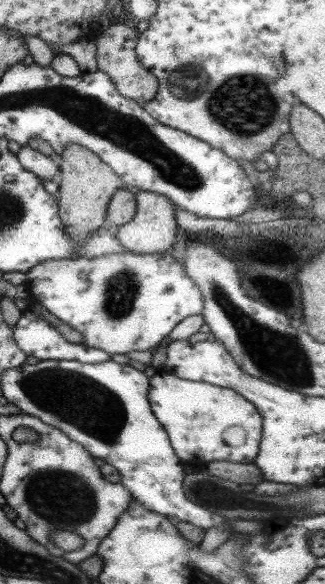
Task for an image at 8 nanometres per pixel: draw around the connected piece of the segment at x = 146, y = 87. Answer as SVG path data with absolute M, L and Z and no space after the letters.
M114 21L94 38L95 57L97 70L108 75L118 94L142 104L152 100L158 88L156 77L150 74L136 58L134 47L137 38L138 33L134 29L122 22Z

